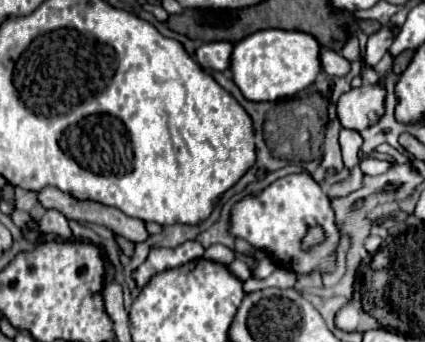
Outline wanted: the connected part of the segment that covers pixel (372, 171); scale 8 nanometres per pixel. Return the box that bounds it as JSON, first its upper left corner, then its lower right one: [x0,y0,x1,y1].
[360,158,393,176]

